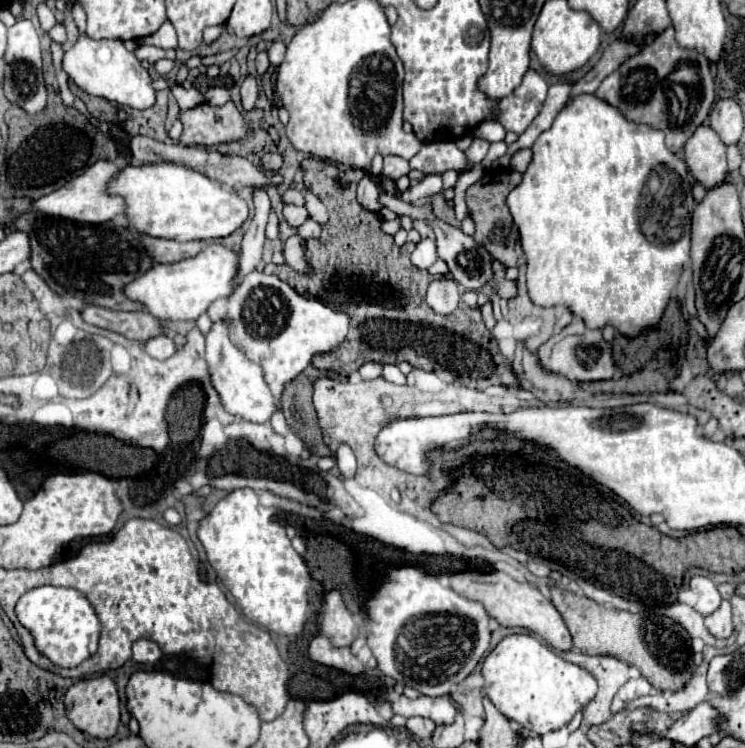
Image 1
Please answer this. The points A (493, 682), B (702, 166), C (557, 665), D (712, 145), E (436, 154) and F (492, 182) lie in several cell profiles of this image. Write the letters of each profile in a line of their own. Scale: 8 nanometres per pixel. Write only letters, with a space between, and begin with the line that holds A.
A C
B D
E
F

